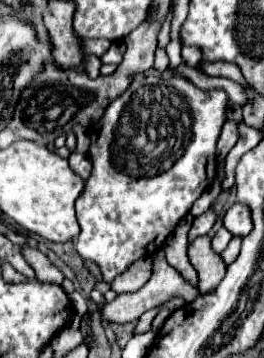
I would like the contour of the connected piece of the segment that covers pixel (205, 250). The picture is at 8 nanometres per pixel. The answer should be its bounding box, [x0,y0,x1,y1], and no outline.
[188,235,226,295]

